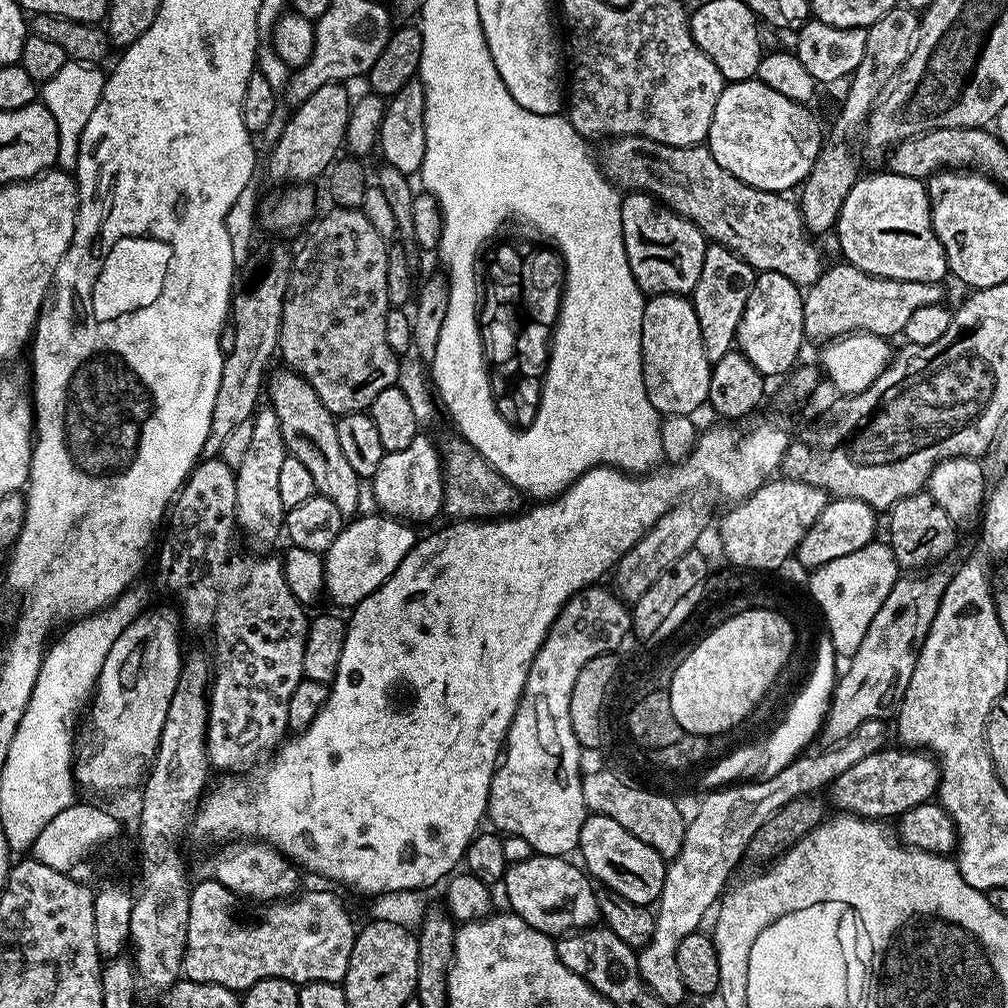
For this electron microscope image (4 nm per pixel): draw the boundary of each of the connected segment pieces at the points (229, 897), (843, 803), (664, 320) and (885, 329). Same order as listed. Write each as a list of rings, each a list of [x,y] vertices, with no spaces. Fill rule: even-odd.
[[[208,878],[201,884],[193,883],[188,897],[190,914],[186,926],[183,979],[226,986],[231,992],[240,994],[254,986],[254,982],[266,978],[282,978],[297,986],[314,982],[340,984],[346,978],[358,924],[352,921],[347,906],[334,893],[304,890],[287,900],[249,902],[234,895],[215,878]]]
[[[888,746],[870,754],[870,758],[862,758],[862,762],[850,766],[846,774],[838,774],[838,778],[830,785],[830,793],[832,792],[832,800],[840,807],[841,813],[884,822],[889,819],[887,816],[899,818],[906,810],[914,810],[914,806],[927,804],[937,795],[940,787],[940,766],[935,759],[923,750],[909,750],[904,746],[892,747]]]
[[[666,294],[665,296],[653,296],[645,303],[644,313],[642,314],[642,374],[646,382],[646,390],[648,397],[656,411],[664,416],[692,416],[700,407],[708,404],[708,391],[710,390],[710,374],[712,373],[712,365],[708,363],[706,358],[706,350],[702,350],[702,329],[698,326],[698,314],[694,314],[694,306],[688,296],[675,296],[674,294]]]
[[[847,262],[825,267],[804,297],[804,335],[809,341],[827,342],[849,332],[872,332],[885,338],[899,337],[914,310],[941,303],[943,287],[930,282],[906,282],[863,272]]]

